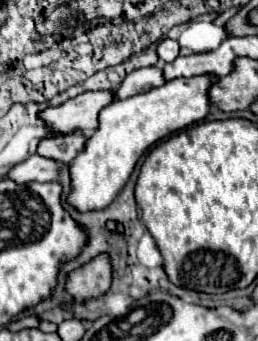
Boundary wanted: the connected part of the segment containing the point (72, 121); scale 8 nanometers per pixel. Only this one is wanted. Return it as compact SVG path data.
M91 91L69 99L59 107L49 107L41 113L41 119L55 133L73 133L77 129L85 133L97 131L97 117L105 105L113 103L113 91Z

